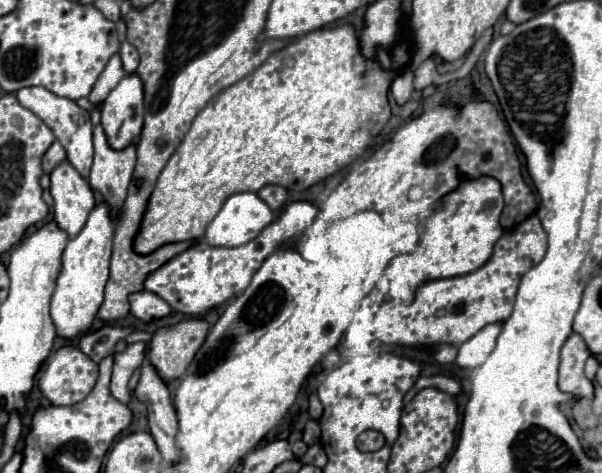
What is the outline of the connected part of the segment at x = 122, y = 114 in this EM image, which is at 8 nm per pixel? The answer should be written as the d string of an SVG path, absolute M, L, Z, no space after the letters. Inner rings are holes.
M130 74L130 76L124 76L120 80L120 84L104 100L102 128L106 132L110 148L124 150L124 148L128 148L132 144L138 144L142 124L144 124L144 90L142 90L142 80L136 74Z

